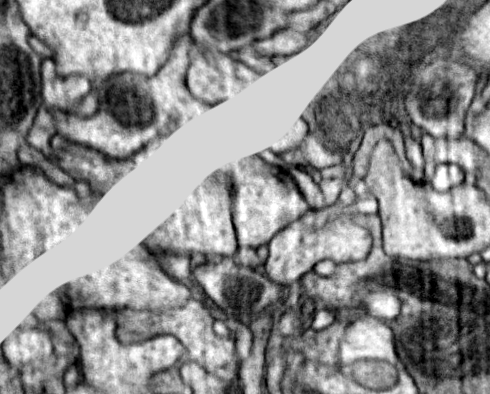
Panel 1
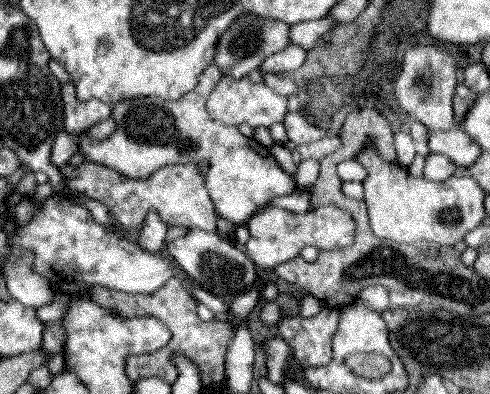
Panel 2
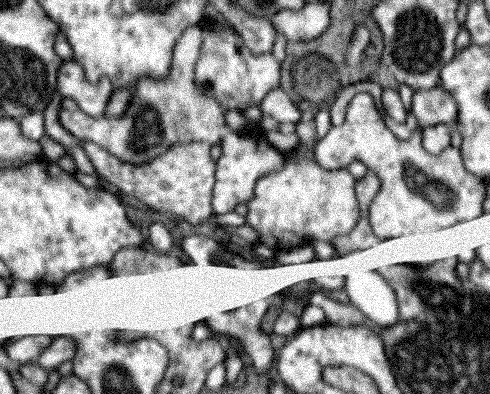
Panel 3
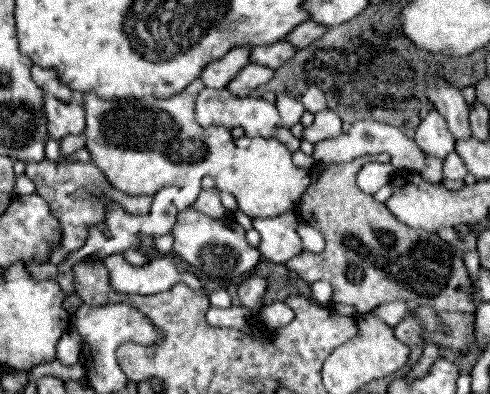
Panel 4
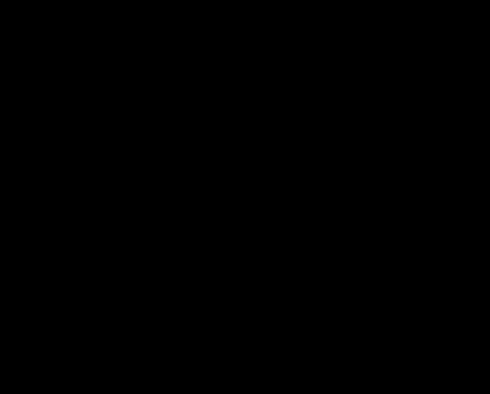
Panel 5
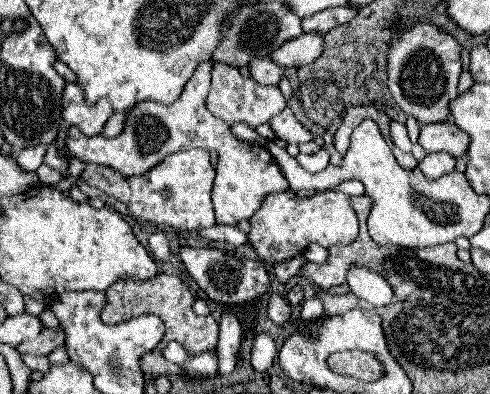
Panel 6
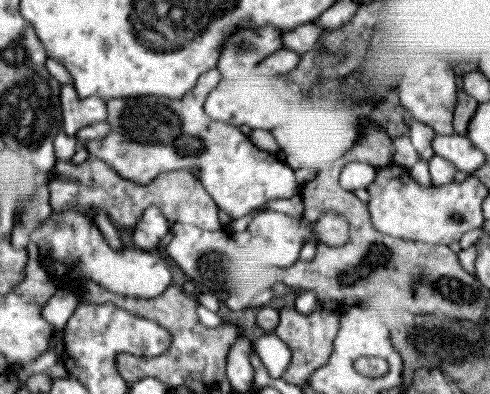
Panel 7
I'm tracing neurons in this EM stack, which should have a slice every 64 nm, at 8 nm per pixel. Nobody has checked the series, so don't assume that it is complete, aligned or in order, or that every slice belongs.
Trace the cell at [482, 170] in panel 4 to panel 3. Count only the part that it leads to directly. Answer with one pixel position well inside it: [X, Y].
[435, 107]

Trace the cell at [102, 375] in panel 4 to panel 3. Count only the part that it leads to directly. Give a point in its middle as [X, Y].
[122, 379]

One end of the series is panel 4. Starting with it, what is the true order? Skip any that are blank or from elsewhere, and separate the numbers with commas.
4, 7, 2, 1, 6, 3

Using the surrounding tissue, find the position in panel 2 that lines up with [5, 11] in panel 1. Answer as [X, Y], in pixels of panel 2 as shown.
[27, 36]

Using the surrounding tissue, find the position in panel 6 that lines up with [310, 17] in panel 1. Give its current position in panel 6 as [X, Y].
[318, 26]

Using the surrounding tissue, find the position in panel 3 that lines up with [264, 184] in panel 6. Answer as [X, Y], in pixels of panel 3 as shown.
[262, 172]

